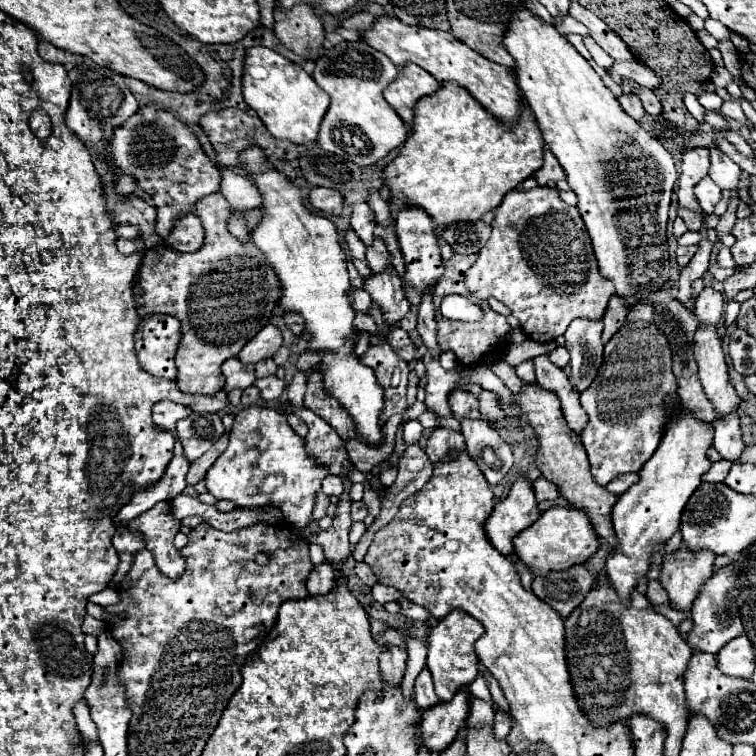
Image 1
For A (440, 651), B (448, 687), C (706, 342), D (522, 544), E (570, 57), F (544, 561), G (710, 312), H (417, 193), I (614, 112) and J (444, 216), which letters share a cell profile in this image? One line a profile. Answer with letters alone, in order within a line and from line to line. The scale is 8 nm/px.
A B
C
D F
E I
G
H J

